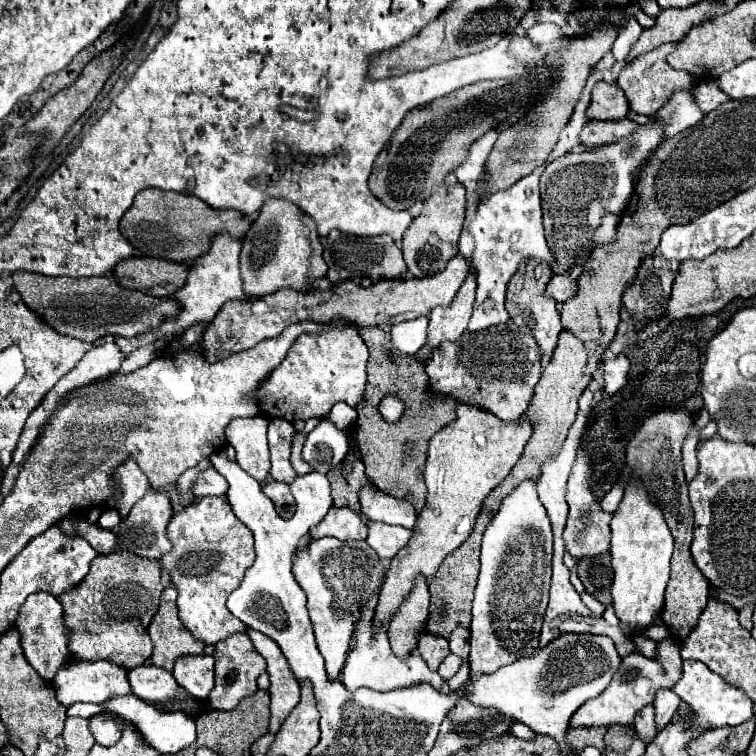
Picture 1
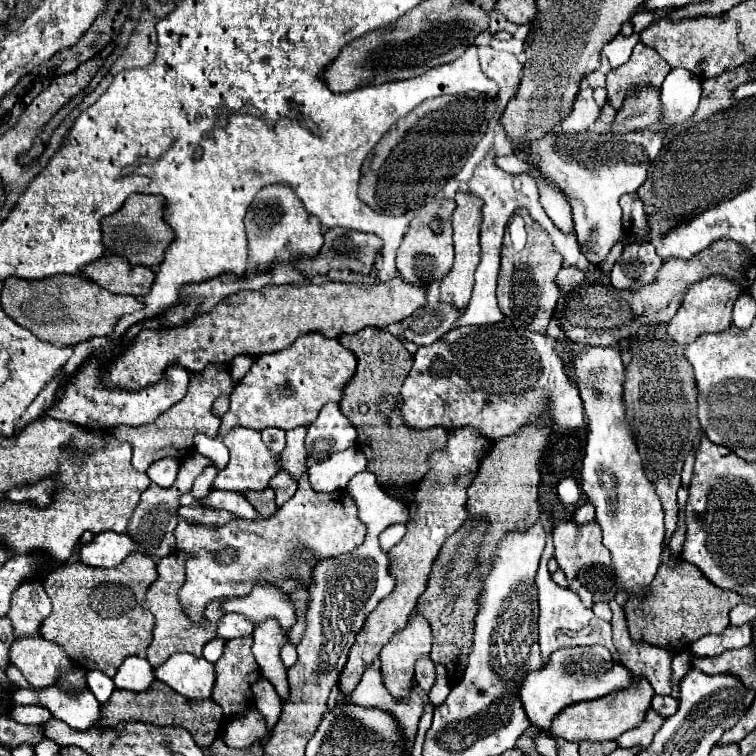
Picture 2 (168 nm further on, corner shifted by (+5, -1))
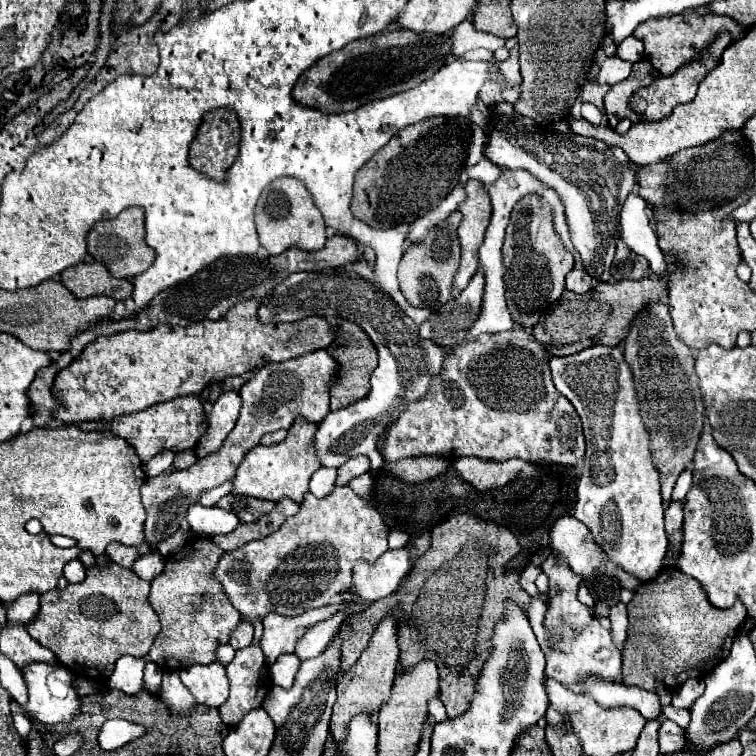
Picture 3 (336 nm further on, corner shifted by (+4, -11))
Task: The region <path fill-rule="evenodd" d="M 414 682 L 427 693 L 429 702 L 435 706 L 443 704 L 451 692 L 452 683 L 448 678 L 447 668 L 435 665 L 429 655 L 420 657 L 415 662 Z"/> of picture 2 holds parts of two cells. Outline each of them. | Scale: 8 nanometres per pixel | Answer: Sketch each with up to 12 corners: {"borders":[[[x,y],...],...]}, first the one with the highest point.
{"borders":[[[429,655],[415,662],[414,682],[424,693],[435,684],[435,663]],[[435,665],[429,702],[440,706],[451,692],[447,668]]]}

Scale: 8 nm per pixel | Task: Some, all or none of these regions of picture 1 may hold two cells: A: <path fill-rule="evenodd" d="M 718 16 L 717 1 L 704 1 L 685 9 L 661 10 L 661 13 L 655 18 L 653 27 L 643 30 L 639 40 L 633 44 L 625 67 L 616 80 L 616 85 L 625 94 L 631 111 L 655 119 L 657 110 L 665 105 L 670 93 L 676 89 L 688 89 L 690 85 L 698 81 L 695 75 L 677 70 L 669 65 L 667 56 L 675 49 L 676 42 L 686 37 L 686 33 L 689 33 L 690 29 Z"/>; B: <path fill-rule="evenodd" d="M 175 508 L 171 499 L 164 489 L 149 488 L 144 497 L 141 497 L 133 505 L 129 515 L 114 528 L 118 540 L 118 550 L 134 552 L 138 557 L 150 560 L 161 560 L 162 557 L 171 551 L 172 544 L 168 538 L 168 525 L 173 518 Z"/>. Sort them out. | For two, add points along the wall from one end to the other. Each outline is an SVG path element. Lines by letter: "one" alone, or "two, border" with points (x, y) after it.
A: two, border (675, 42), (670, 41), (658, 44), (654, 48), (642, 52), (627, 61)
B: one

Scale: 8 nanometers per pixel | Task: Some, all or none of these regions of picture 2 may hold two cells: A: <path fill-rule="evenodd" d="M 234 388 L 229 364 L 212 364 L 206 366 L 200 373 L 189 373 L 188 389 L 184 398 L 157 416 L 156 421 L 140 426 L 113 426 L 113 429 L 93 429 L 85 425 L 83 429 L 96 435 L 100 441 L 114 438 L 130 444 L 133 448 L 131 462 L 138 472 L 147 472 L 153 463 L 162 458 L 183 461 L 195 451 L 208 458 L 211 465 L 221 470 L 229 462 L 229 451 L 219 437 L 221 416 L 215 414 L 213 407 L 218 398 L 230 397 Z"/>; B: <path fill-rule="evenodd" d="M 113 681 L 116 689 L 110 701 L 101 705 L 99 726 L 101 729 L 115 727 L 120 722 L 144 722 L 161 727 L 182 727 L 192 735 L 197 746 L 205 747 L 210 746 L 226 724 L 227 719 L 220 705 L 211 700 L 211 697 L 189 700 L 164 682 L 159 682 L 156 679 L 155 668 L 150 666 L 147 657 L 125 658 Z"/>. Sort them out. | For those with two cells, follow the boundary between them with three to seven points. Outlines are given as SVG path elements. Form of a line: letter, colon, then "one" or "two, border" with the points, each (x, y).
A: two, border (218, 437), (199, 434), (194, 439), (193, 445), (195, 450)
B: two, border (156, 680), (143, 691), (116, 689)

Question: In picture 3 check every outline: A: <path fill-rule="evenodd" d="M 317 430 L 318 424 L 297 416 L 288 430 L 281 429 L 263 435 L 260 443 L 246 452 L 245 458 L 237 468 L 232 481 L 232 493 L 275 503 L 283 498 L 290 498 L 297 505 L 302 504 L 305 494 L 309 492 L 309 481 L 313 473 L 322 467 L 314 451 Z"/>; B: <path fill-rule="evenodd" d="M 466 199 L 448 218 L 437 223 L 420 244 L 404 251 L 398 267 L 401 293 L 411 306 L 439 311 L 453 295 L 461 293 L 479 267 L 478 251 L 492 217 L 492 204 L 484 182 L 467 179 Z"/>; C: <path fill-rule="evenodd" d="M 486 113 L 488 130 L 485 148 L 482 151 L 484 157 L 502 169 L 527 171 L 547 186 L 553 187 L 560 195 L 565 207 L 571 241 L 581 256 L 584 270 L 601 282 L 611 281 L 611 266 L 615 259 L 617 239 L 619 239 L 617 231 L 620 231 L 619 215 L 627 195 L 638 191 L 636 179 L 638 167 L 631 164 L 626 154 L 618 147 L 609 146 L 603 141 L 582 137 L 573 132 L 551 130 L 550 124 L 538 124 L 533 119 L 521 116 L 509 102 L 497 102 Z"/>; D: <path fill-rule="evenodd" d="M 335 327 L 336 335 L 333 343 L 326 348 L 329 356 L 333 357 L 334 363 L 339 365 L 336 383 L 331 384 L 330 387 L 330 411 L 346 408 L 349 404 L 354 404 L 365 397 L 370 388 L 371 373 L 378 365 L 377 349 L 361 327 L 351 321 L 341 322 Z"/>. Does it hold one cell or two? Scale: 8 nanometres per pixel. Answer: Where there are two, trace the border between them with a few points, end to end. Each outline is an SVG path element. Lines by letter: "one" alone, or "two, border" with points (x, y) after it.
A: two, border (288, 430), (284, 438), (277, 443), (269, 445), (259, 443)
B: two, border (458, 209), (461, 218), (456, 232), (460, 246), (460, 257), (453, 279), (453, 294)
C: one
D: one

